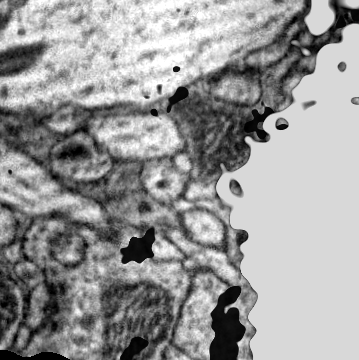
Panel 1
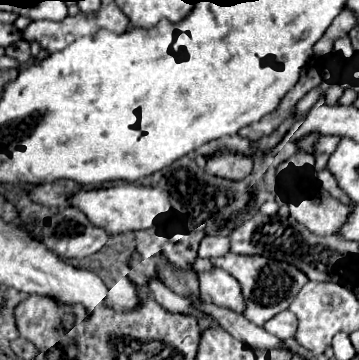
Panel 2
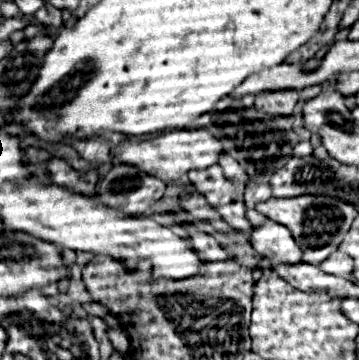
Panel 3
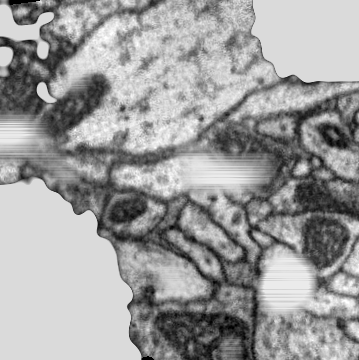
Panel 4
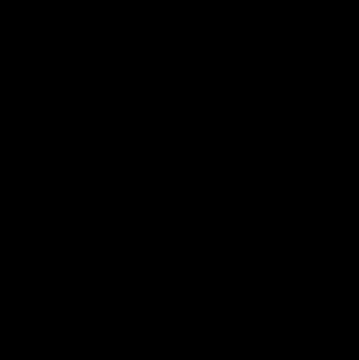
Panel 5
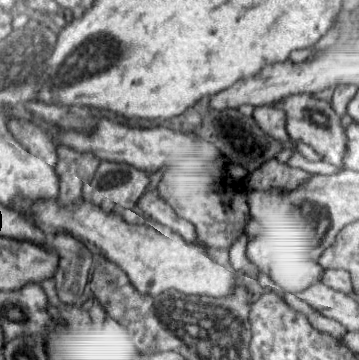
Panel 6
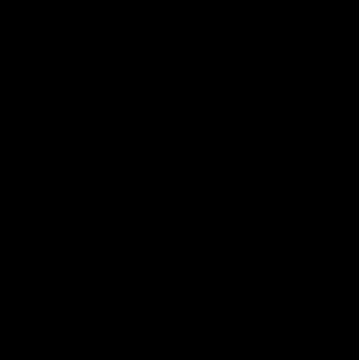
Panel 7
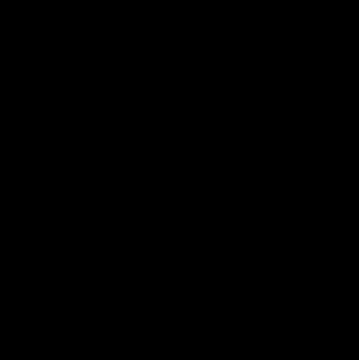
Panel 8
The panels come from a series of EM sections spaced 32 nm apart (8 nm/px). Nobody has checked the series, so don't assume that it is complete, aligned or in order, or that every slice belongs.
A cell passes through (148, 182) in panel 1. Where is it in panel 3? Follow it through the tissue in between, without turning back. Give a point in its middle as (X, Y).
(229, 198)

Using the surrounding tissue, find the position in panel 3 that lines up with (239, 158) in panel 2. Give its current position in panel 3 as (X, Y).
(285, 88)

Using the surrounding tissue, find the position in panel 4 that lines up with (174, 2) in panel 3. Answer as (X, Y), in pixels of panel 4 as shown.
(173, 24)

